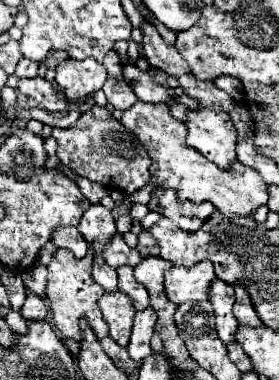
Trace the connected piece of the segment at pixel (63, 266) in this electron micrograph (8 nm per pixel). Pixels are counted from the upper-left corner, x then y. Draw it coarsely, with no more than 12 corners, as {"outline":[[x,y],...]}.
{"outline":[[57,249],[47,303],[65,339],[83,339],[87,317],[97,339],[109,335],[91,277],[93,255]]}

